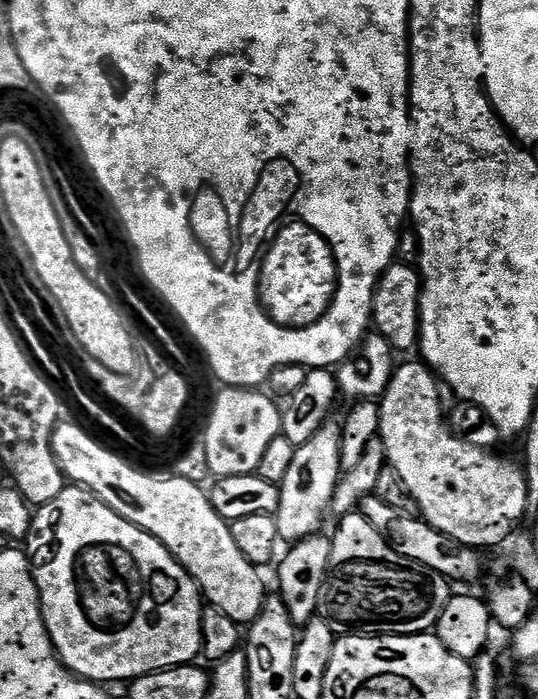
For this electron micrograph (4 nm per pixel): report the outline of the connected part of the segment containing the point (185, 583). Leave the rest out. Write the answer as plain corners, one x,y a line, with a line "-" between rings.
66,486
62,490
62,494
58,494
58,498
41,504
35,509
32,518
32,532
26,541
26,555
32,565
32,577
40,595
40,609
44,615
44,625
50,634
52,644
60,656
60,661
81,680
93,682
124,680
123,682
131,682
139,676
145,676
151,672
193,663
201,655
202,614
206,604
196,581
177,562
176,558
168,553
166,546
162,546
162,542
158,542
158,538
154,538
146,530
134,526
114,510
110,510
110,506
106,506
106,502
99,500
89,488

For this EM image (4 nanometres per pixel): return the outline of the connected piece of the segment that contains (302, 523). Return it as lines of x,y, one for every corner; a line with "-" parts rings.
325,420
309,440
297,447
294,462
290,462
286,478
282,478
280,501
275,514
281,541
295,542
317,535
321,531
320,523
324,515
329,515
336,483
342,475
342,428
334,420

